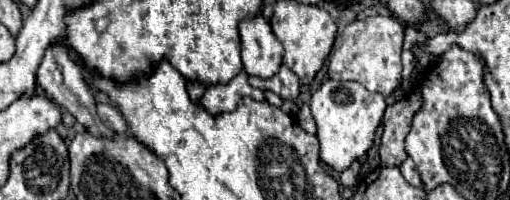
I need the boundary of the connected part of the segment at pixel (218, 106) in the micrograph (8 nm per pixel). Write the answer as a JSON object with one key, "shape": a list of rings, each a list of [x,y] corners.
{"shape":[[[241,71],[227,85],[207,87],[207,91],[201,99],[201,105],[211,115],[219,115],[221,111],[235,111],[241,97],[251,97],[251,93],[253,93],[253,87],[247,83],[247,73]]]}

